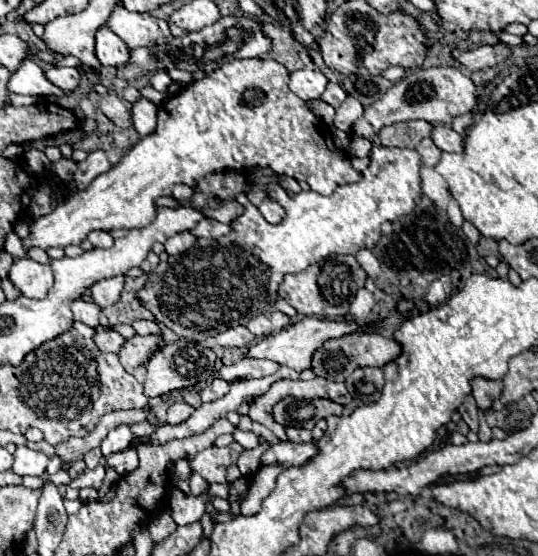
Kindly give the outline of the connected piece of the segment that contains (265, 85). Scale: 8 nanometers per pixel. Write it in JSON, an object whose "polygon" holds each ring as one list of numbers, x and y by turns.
{"polygon":[[250,58,226,62,218,70,210,72,210,76,184,86,176,96,170,96,160,106,154,134,144,136,138,144,134,144,134,148,116,166,94,178,86,190,74,192,66,202,58,204,54,212,34,220,30,234,22,238,24,250,48,250,52,246,66,248,70,244,80,244,94,230,110,232,148,226,156,216,156,198,172,196,172,188,176,184,186,182,188,186,194,186,194,182,202,180,206,174,222,172,226,168,238,172,246,172,246,168,272,168,282,176,286,174,298,182,306,182,310,190,318,194,332,194,342,184,358,182,360,174,352,170,350,160,334,146,330,128,310,112,304,100,290,92,288,80,288,70,276,60]]}

